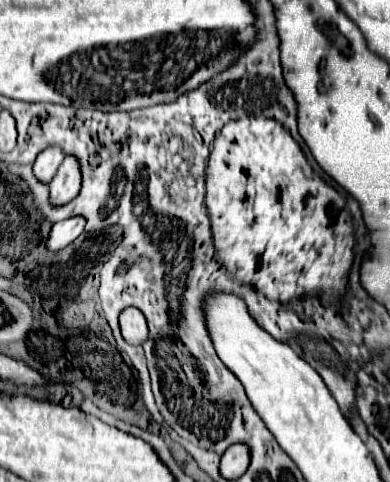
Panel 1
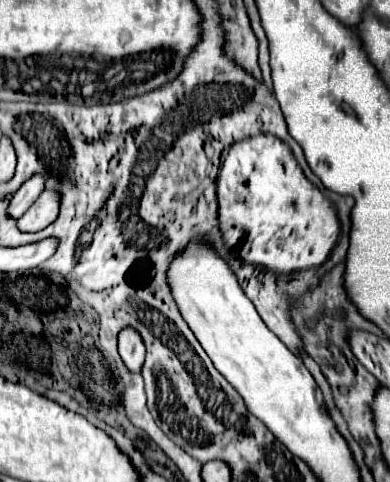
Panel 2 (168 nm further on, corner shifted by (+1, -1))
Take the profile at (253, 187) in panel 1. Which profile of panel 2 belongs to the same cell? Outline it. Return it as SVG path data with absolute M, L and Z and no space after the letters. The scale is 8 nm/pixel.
M274 134L248 136L228 148L216 178L216 200L230 256L278 276L324 264L338 244L340 222L332 202L304 176L288 144Z

